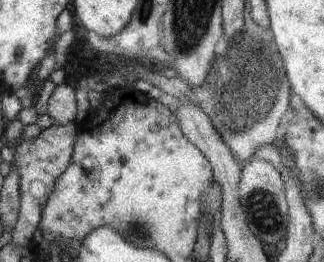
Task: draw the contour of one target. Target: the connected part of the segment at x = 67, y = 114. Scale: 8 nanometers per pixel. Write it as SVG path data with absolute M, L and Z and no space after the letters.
M68 82L53 90L46 112L56 126L66 126L70 122L77 123L79 121L75 90L70 87Z

